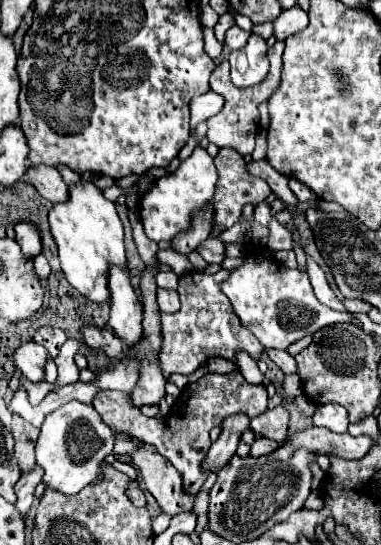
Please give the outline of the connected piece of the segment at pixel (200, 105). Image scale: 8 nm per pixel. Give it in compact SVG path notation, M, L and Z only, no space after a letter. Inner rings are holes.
M212 90L201 96L193 98L189 104L191 134L194 132L195 126L197 126L199 122L219 113L223 104L223 97Z

